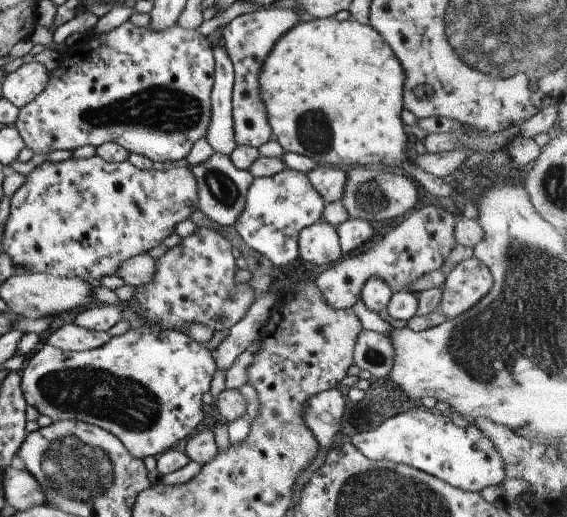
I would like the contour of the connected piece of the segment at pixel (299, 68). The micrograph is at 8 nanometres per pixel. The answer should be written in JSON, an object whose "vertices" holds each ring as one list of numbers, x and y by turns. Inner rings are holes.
{"vertices":[[334,17,313,19,294,25,281,34,265,58,258,77,259,98,265,108,273,140,284,152,311,158,317,165,339,168,385,164,413,177,421,188,434,197,448,197,457,189,442,179,429,176,419,166,409,164,405,153,406,134,400,118,405,74,389,46,370,25,349,18,339,22]]}

